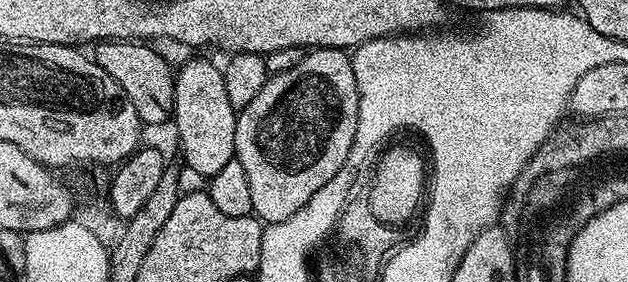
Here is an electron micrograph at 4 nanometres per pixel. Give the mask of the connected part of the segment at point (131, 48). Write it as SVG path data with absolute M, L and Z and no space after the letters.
M105 40L95 43L94 46L96 63L106 72L110 72L110 76L114 76L114 80L118 80L122 92L126 92L126 96L134 104L134 110L138 112L140 121L145 127L160 126L167 118L169 121L176 109L176 76L174 66L171 66L152 46L155 45L145 44L140 40Z

